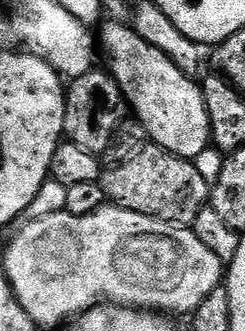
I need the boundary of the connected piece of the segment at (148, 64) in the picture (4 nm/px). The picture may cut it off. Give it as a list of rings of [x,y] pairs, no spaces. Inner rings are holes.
[[[114,19],[97,33],[101,49],[111,60],[109,72],[119,84],[124,102],[135,114],[148,138],[154,144],[167,149],[173,155],[194,159],[211,145],[209,111],[205,111],[205,99],[200,82],[195,77],[186,77],[171,62],[163,51],[157,51],[130,25]],[[103,40],[103,41],[102,41]]]

